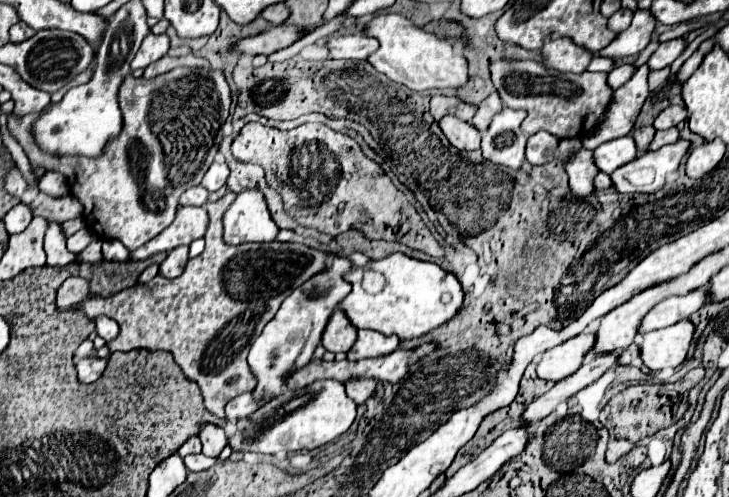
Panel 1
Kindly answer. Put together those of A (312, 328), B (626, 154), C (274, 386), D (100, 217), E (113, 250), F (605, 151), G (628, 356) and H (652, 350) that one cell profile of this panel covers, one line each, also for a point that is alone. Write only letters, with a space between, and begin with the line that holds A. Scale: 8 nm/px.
A C
B F
D
E
G
H

